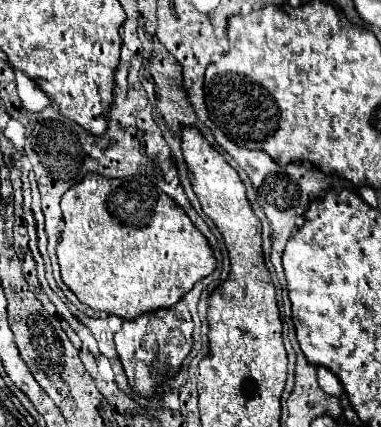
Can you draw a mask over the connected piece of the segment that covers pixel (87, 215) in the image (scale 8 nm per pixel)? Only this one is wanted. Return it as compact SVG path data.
M91 172L63 194L61 210L65 218L57 246L61 278L71 292L93 310L133 320L139 314L177 304L197 280L215 270L215 256L207 238L193 226L181 206L157 190L147 178L113 180Z

